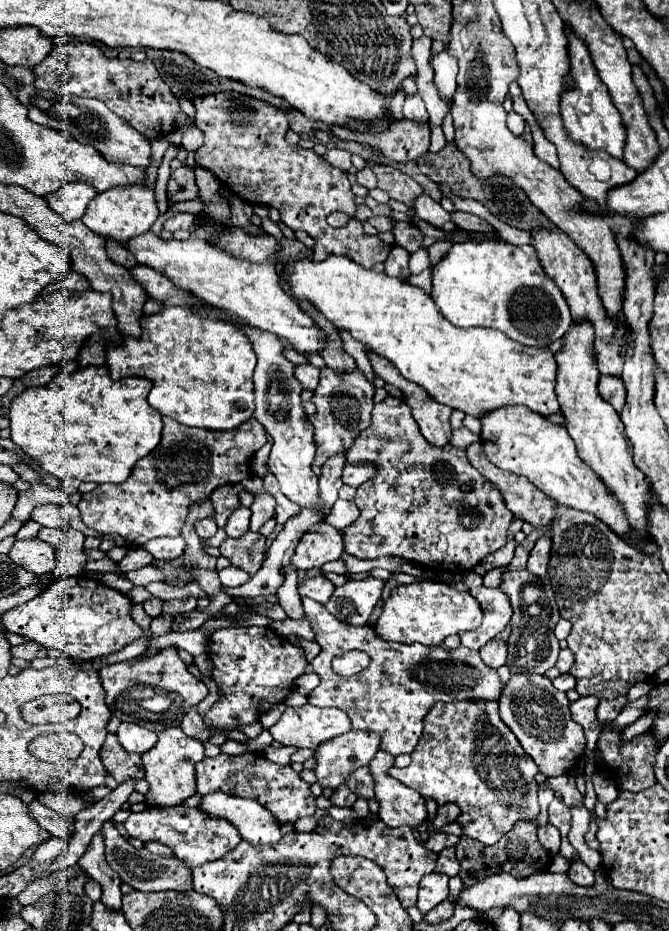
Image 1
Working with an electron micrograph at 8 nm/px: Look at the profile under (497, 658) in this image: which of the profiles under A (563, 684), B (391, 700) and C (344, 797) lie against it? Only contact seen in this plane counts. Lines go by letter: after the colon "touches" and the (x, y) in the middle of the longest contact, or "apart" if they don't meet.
A: apart
B: touches (485, 662)
C: apart

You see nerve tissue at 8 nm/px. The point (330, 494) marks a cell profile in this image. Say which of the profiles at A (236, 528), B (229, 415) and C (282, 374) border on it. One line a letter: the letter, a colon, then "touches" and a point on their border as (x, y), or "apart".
A: apart
B: apart
C: touches (320, 494)

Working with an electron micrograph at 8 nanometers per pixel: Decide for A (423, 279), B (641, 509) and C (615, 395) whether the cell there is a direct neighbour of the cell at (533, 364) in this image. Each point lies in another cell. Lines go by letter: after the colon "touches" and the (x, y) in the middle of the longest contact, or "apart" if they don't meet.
A: touches (420, 288)
B: touches (555, 383)
C: apart

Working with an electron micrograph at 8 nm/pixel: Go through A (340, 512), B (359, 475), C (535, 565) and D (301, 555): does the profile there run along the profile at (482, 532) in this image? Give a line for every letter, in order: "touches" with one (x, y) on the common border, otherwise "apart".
A: touches (358, 515)
B: touches (365, 462)
C: apart
D: touches (342, 541)

